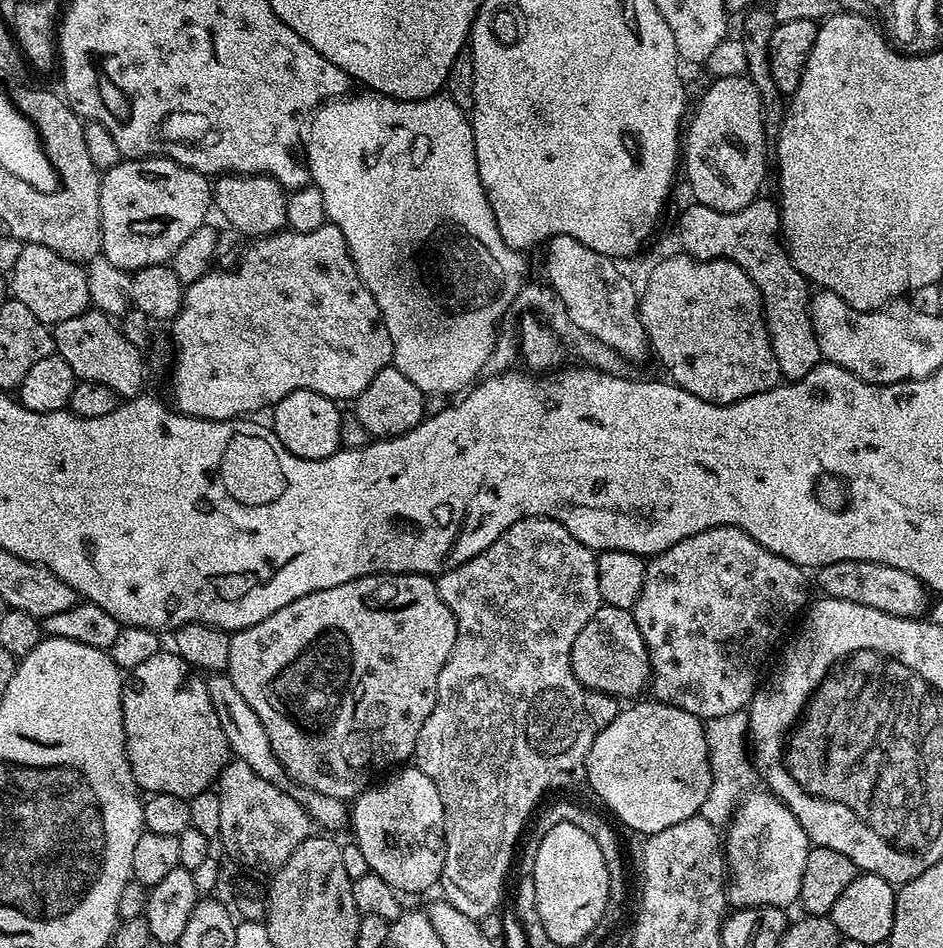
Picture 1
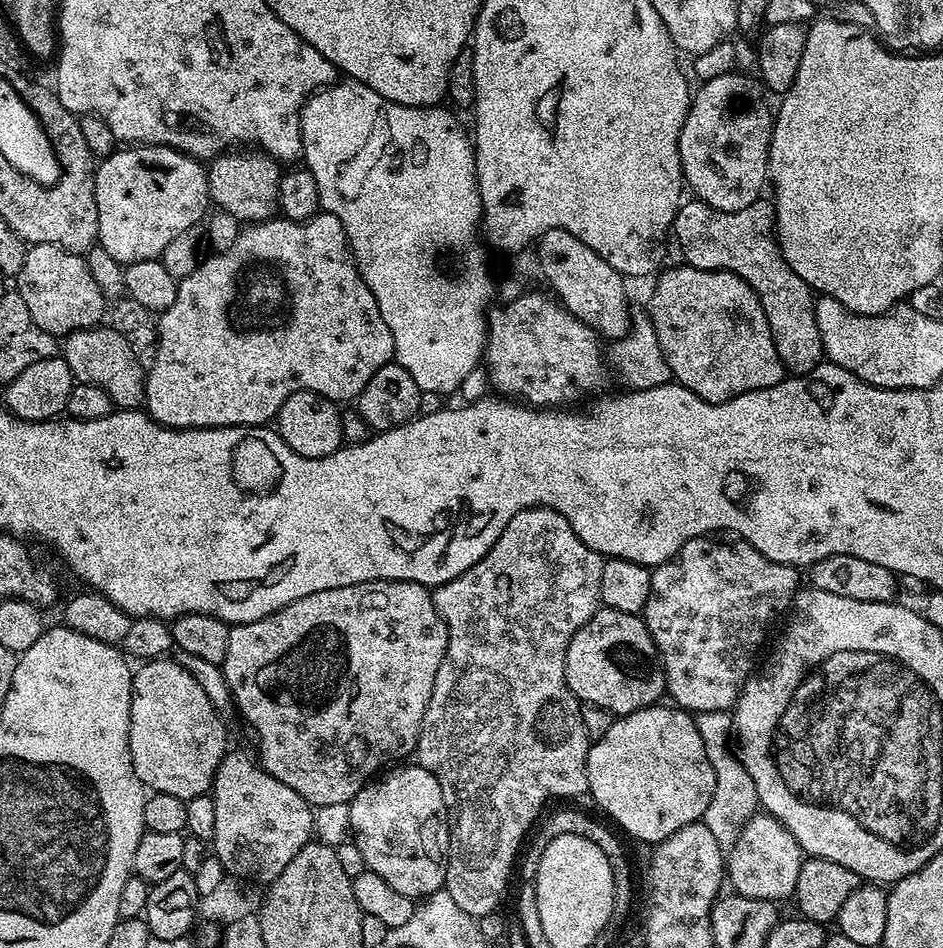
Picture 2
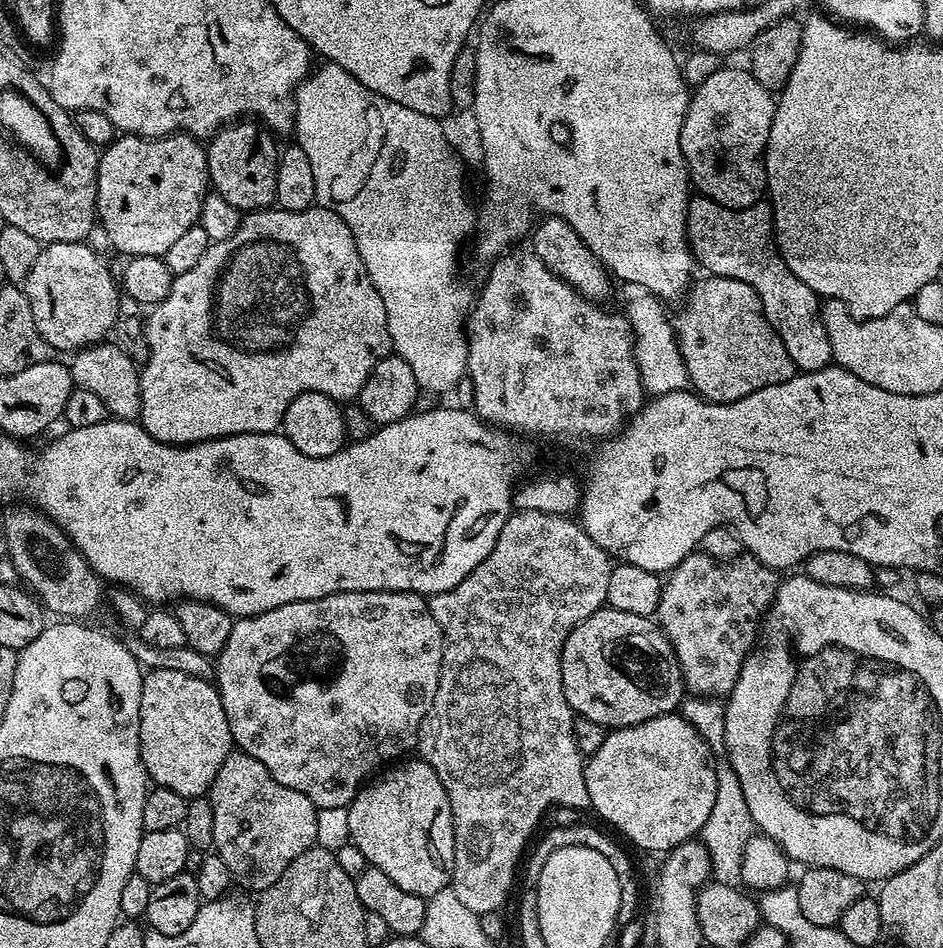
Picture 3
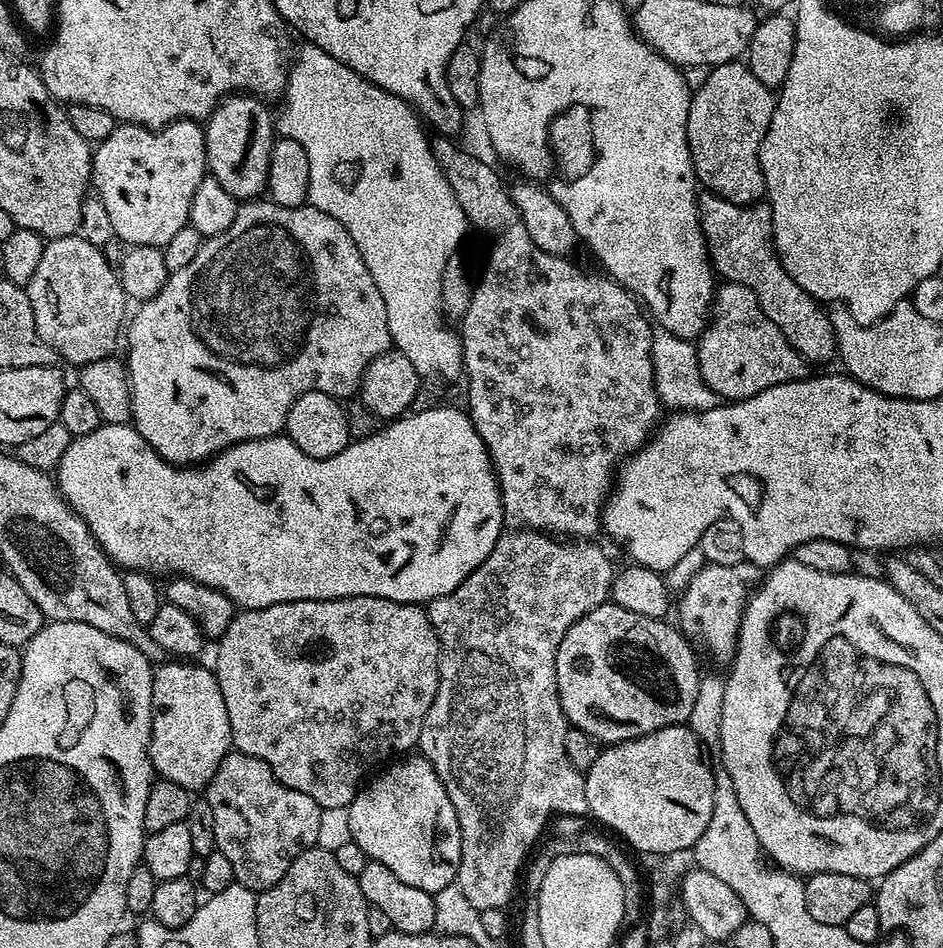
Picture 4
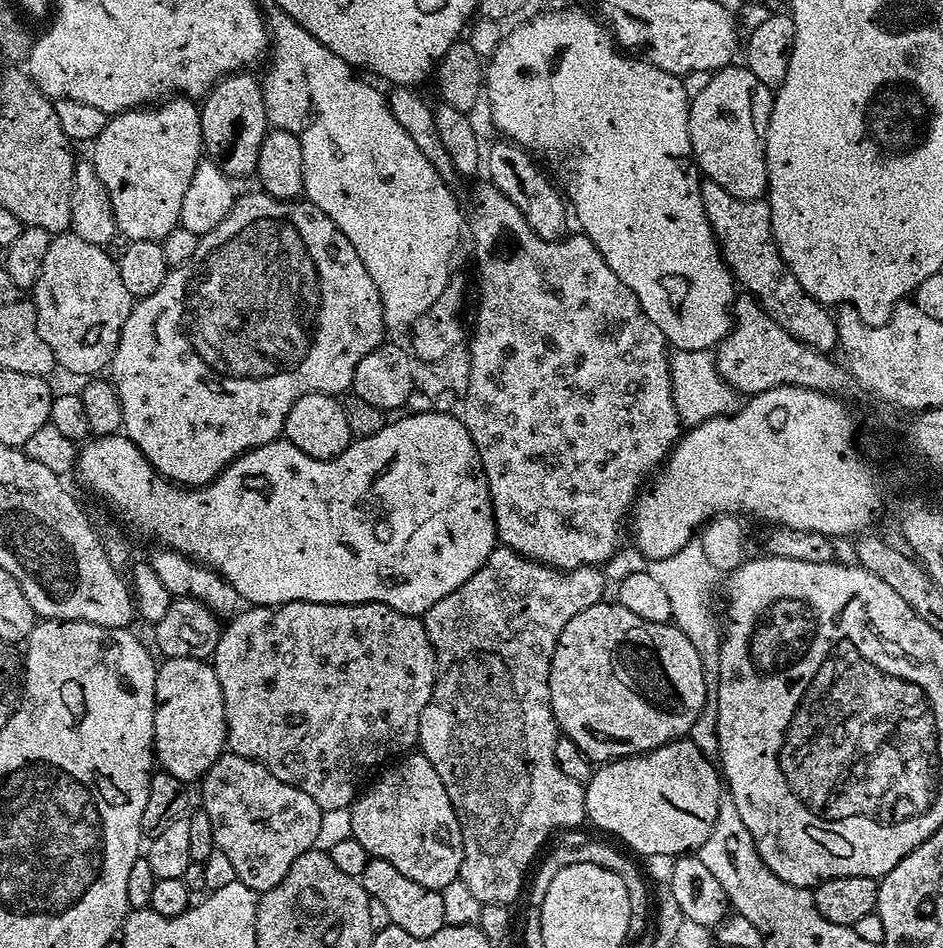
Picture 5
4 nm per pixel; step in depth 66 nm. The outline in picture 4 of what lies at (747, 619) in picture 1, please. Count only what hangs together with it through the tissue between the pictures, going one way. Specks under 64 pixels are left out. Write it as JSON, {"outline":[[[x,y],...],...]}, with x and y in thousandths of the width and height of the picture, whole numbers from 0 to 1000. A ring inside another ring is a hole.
{"outline":[[[788,593],[783,596],[766,597],[748,594],[720,626],[720,661],[731,672],[742,674],[742,679],[767,703],[775,701],[780,692],[783,669],[793,630],[808,611],[807,600],[801,595]]]}

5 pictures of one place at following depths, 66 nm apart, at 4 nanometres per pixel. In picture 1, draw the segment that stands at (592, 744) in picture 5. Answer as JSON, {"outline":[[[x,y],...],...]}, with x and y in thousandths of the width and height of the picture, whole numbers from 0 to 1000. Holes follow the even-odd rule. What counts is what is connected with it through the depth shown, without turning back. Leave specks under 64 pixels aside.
{"outline":[[[637,636],[635,643],[617,660],[609,673],[607,706],[613,719],[629,730],[642,730],[654,736],[674,734],[686,727],[691,711],[685,677],[665,641]]]}

